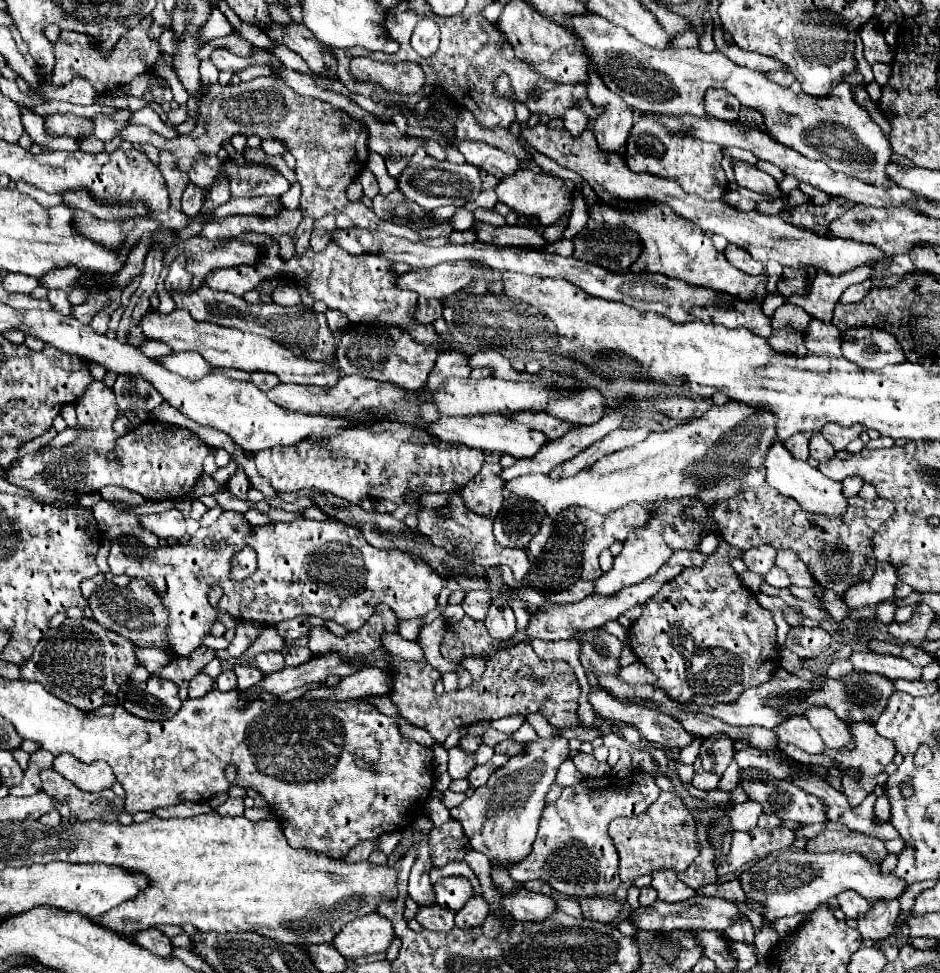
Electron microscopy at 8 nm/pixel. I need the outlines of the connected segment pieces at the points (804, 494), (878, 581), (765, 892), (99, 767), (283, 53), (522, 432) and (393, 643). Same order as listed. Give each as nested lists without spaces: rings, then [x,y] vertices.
[[[773,442],[767,456],[765,456],[765,474],[767,474],[767,484],[773,486],[777,492],[791,496],[803,504],[809,512],[823,512],[825,516],[839,516],[843,508],[847,508],[847,498],[841,492],[841,482],[829,480],[823,476],[817,468],[813,468],[809,462],[797,460],[791,456],[791,452],[781,444]]]
[[[877,562],[875,576],[863,584],[857,584],[855,588],[849,588],[841,596],[841,600],[849,606],[849,610],[861,610],[865,606],[875,606],[879,602],[893,598],[895,584],[897,584],[895,568],[891,568],[891,564]]]
[[[787,850],[787,856],[779,856],[779,852],[771,852],[763,860],[755,862],[749,870],[741,872],[739,882],[743,884],[743,890],[749,896],[755,896],[755,900],[759,900],[767,908],[767,916],[763,916],[765,922],[771,922],[771,920],[781,918],[781,916],[813,912],[817,906],[825,904],[829,898],[835,898],[843,890],[853,890],[853,892],[861,894],[865,900],[869,900],[869,902],[875,902],[875,900],[899,900],[901,894],[907,890],[907,882],[897,878],[893,872],[883,874],[879,864],[871,864],[869,860],[865,860],[857,852],[849,854],[849,852],[841,852],[841,850],[827,852],[827,854],[811,854],[811,856],[807,856],[807,852],[803,852],[803,850]]]
[[[57,756],[53,762],[55,772],[59,772],[65,780],[71,780],[79,790],[85,792],[101,792],[115,784],[115,774],[107,762],[91,762],[83,764],[75,756]]]
[[[279,46],[275,49],[269,51],[273,56],[276,58],[279,58],[281,60],[282,64],[289,69],[303,72],[305,74],[311,75],[312,72],[309,70],[307,64],[305,61],[299,56],[297,53],[291,51],[286,46]]]
[[[487,414],[487,416],[441,416],[437,424],[429,428],[429,432],[445,442],[459,442],[469,448],[481,448],[499,454],[511,454],[515,458],[533,458],[535,446],[545,446],[549,438],[541,430],[533,430],[525,424],[519,424],[507,416]]]
[[[383,632],[383,640],[381,642],[393,656],[399,656],[403,660],[419,660],[419,662],[425,660],[421,646],[401,638],[397,632]]]

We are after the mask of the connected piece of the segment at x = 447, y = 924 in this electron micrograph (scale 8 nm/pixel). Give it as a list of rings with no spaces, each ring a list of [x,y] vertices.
[[[438,904],[420,906],[415,919],[425,930],[449,932],[455,926],[455,914],[447,912]]]

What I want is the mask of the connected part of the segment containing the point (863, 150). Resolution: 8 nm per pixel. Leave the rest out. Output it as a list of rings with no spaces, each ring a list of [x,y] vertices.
[[[585,10],[579,16],[569,18],[575,34],[585,46],[587,56],[593,62],[595,72],[601,76],[605,86],[619,94],[627,106],[639,112],[659,112],[659,114],[695,114],[704,118],[707,88],[723,88],[729,94],[737,96],[743,106],[755,108],[765,118],[767,134],[811,158],[825,162],[831,170],[843,172],[859,178],[867,184],[877,184],[883,188],[893,186],[887,180],[885,166],[891,160],[891,146],[881,128],[873,122],[869,112],[861,108],[849,90],[849,84],[843,82],[837,86],[835,94],[825,98],[813,98],[791,92],[771,80],[765,74],[733,64],[725,54],[711,52],[705,54],[699,48],[685,50],[655,50],[639,44],[625,28],[611,24],[609,20]]]

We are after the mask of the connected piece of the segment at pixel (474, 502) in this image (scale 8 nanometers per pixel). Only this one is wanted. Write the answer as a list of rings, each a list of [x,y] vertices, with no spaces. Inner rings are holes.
[[[485,462],[477,476],[461,490],[465,504],[473,508],[473,512],[479,512],[483,516],[491,516],[499,512],[499,502],[503,498],[505,482],[497,476],[499,464]]]

